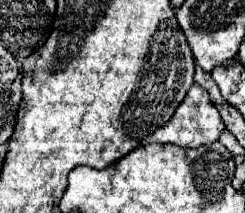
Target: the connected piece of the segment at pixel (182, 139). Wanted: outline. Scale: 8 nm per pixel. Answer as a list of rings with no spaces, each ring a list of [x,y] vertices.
[[[194,83],[190,87],[190,91],[186,93],[184,103],[178,105],[174,117],[168,121],[168,125],[154,131],[150,137],[144,137],[142,145],[146,145],[146,143],[174,143],[180,147],[200,147],[200,145],[210,145],[214,141],[218,141],[222,129],[224,129],[224,123],[220,119],[218,109],[212,105],[208,91]]]

